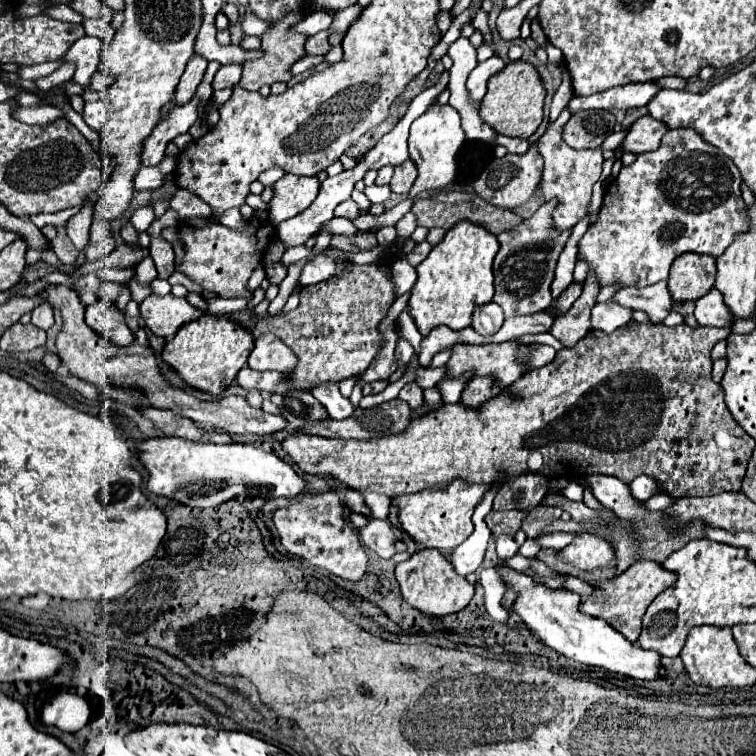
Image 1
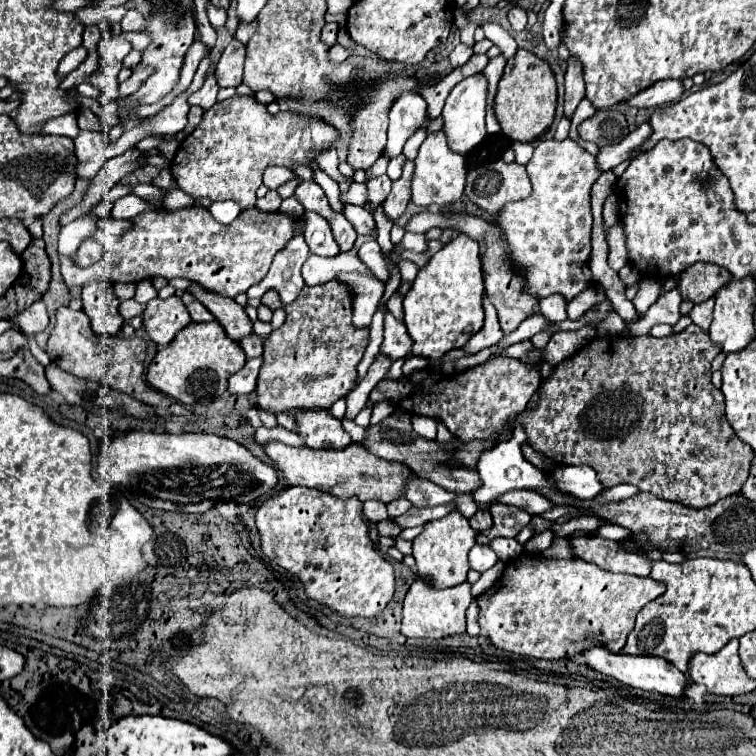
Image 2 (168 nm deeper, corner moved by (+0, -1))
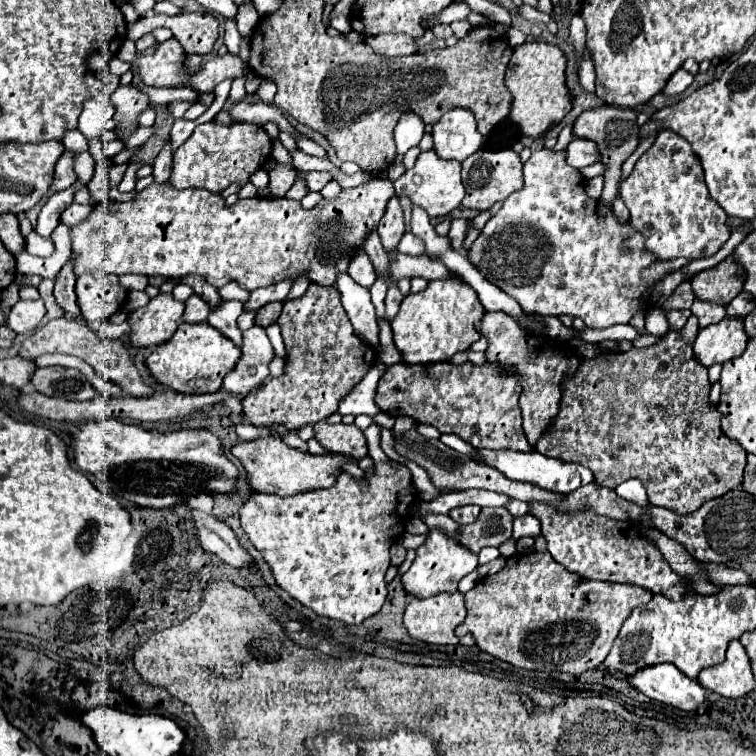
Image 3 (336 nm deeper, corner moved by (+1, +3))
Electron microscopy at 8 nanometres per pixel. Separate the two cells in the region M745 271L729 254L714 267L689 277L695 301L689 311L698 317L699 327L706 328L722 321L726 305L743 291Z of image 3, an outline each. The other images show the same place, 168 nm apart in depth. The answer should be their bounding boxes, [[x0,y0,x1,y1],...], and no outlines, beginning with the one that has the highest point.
[[689,254,745,306],[689,299,726,328]]

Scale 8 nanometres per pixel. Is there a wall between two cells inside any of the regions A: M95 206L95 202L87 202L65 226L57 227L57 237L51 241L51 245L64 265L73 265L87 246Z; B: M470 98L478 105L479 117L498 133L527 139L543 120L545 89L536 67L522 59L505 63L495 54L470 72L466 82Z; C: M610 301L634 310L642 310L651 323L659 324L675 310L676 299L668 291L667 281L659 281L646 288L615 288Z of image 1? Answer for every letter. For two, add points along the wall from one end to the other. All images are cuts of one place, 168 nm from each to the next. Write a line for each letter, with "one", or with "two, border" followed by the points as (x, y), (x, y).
A: two, border (65, 225), (66, 235), (80, 253)
B: two, border (506, 63), (487, 83), (486, 91), (479, 105)
C: one

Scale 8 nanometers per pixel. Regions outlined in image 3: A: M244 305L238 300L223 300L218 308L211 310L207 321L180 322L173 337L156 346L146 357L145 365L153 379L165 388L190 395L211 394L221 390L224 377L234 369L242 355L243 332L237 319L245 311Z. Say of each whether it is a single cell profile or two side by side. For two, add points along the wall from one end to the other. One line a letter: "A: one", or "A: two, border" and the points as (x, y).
A: two, border (206, 322), (214, 326), (240, 348)

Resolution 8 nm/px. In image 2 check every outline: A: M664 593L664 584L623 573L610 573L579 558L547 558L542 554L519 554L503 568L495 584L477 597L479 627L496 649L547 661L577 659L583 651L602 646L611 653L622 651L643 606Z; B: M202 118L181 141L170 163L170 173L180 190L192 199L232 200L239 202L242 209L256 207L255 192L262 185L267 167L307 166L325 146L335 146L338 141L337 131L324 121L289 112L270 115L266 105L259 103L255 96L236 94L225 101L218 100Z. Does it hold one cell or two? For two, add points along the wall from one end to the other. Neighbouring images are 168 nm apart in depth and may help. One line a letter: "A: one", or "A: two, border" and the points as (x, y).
A: one
B: one

